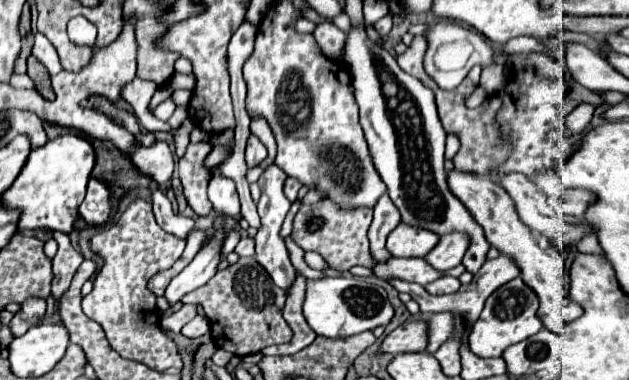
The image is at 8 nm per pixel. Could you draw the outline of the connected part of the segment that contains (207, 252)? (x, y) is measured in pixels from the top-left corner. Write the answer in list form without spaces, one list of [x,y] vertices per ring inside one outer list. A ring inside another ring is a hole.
[[[216,218],[214,228],[216,228],[216,236],[212,236],[212,240],[196,254],[196,258],[168,284],[164,298],[168,300],[170,306],[180,302],[184,294],[206,284],[216,274],[216,266],[220,260],[220,246],[222,246],[220,242],[222,240],[222,218]]]

